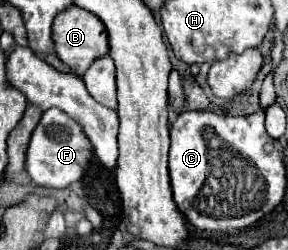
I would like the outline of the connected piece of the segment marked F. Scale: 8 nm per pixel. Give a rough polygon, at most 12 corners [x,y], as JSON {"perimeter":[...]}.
{"perimeter":[[61,109],[43,113],[25,167],[35,185],[65,189],[95,149]]}

